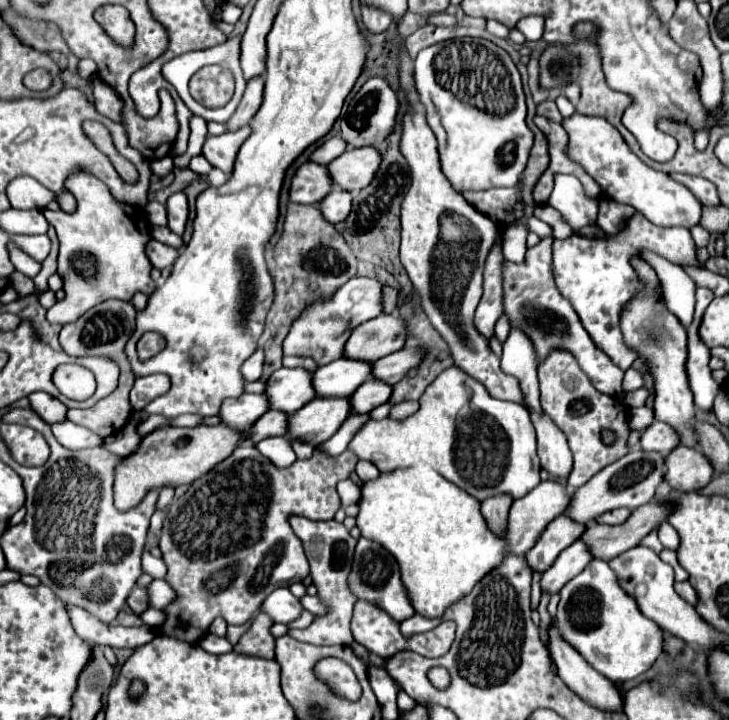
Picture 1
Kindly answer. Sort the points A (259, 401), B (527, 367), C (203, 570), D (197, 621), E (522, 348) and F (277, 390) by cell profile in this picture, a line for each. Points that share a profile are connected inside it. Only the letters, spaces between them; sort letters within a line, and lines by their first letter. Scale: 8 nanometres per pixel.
A
B E
C D
F

